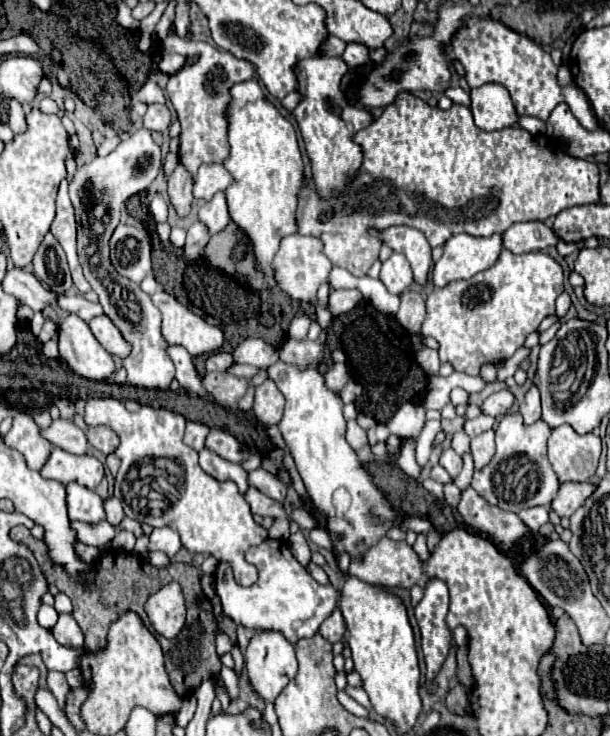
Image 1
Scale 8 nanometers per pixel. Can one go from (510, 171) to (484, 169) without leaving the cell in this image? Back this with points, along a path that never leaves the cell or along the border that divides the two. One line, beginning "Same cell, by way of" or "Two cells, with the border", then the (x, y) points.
Same cell, by way of (499, 173)

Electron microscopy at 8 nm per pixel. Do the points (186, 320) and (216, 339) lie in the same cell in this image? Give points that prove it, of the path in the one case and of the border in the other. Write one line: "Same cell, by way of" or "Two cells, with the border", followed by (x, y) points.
Same cell, by way of (201, 331)

